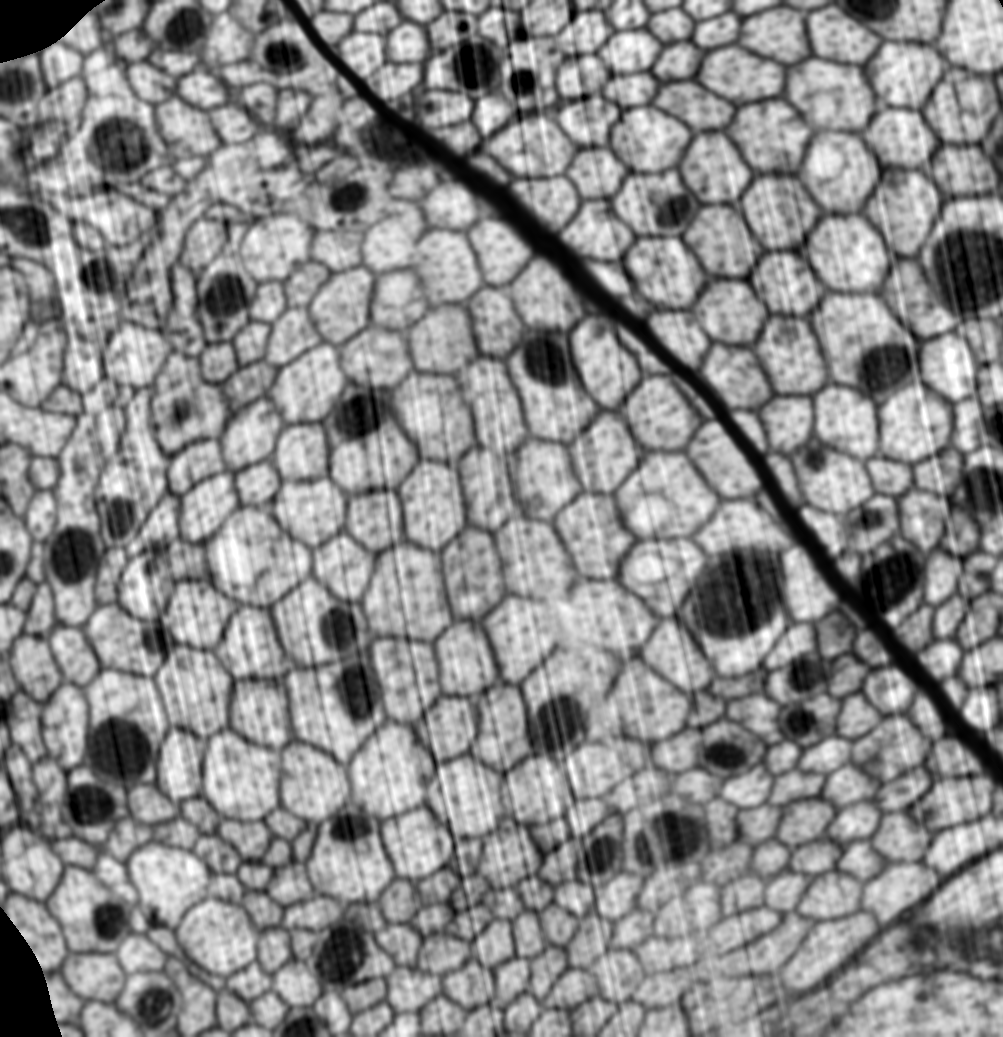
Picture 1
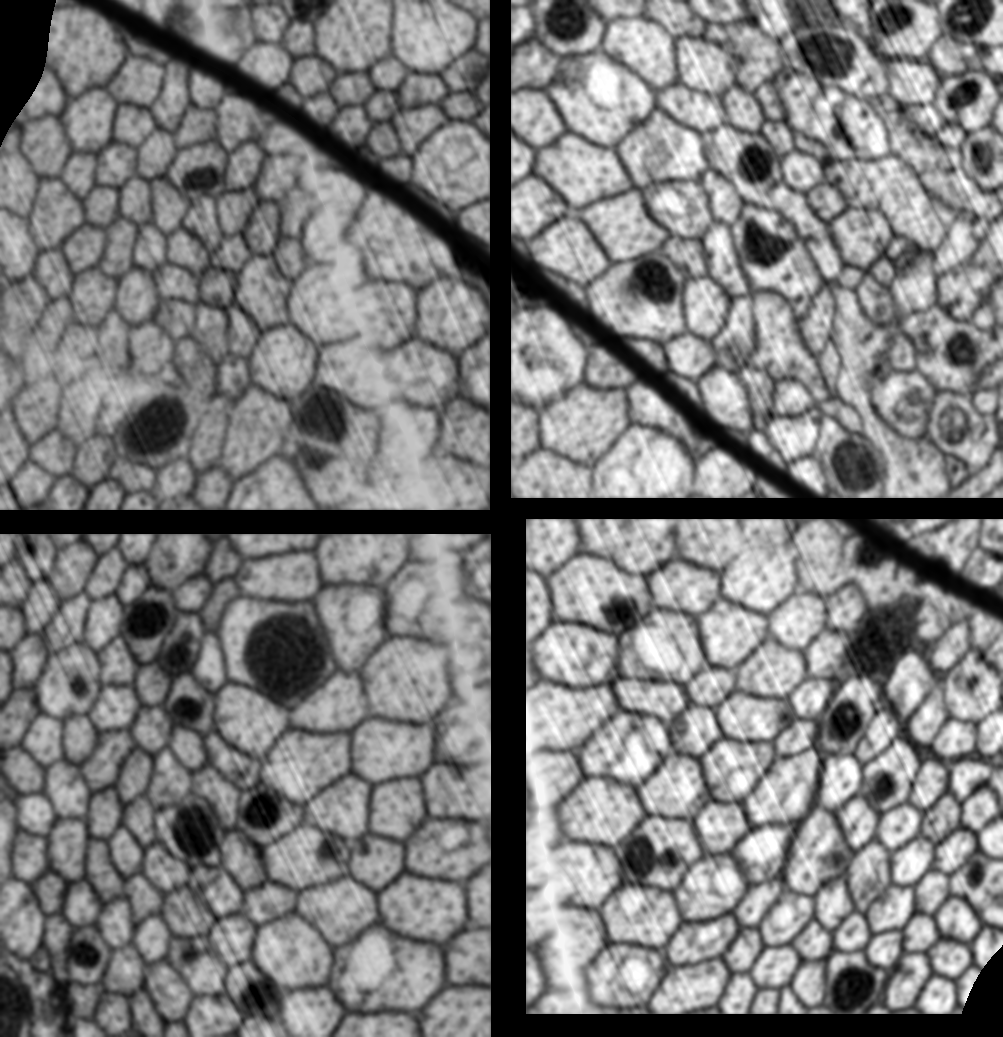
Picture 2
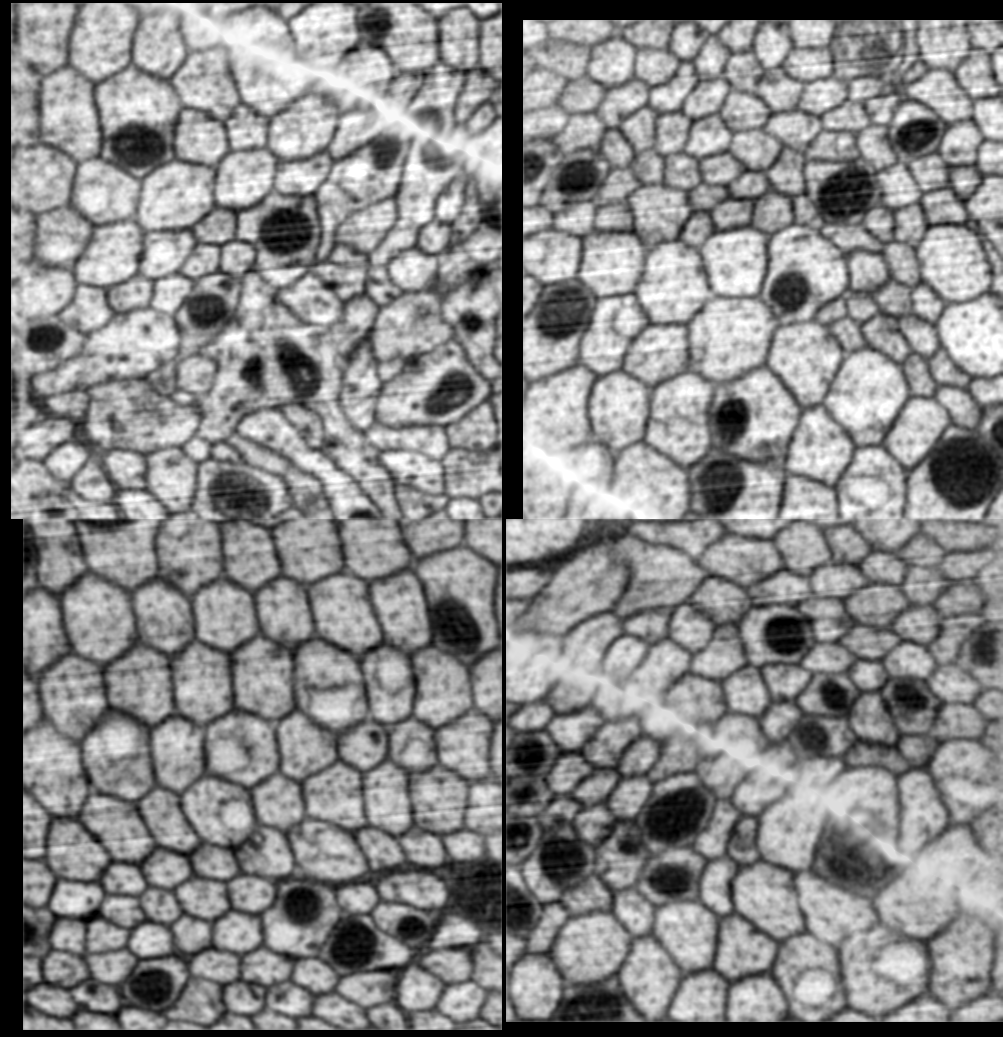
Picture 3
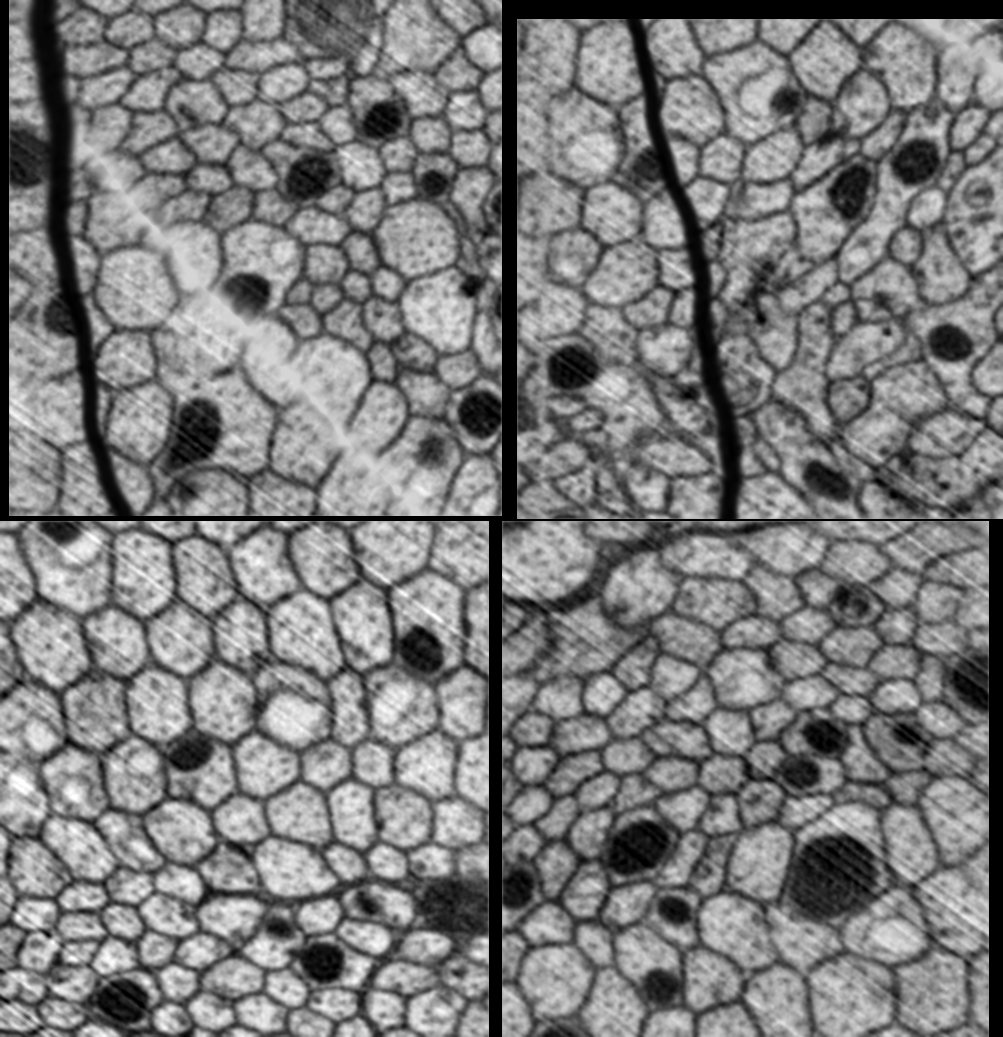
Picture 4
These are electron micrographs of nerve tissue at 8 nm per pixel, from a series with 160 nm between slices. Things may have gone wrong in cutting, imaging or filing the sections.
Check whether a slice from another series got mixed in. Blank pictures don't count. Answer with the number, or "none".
none

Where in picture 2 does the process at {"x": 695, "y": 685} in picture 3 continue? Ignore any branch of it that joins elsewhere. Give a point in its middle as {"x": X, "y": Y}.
{"x": 102, "y": 771}

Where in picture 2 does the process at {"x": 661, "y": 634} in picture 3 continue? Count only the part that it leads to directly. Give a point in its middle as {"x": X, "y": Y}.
{"x": 26, "y": 775}

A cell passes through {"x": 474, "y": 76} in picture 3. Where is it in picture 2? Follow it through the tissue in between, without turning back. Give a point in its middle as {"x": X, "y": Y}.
{"x": 742, "y": 109}

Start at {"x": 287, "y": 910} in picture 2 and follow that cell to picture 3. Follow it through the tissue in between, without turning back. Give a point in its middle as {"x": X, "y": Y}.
{"x": 636, "y": 914}

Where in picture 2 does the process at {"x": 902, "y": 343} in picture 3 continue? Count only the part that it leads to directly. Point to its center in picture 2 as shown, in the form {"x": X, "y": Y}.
{"x": 413, "y": 124}

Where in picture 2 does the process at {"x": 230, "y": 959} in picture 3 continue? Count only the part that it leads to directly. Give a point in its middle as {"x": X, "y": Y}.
{"x": 854, "y": 935}

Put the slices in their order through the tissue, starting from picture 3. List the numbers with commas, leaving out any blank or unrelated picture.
3, 1, 4, 2

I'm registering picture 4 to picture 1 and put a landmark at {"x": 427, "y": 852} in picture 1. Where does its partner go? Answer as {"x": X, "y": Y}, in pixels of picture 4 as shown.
{"x": 187, "y": 237}

